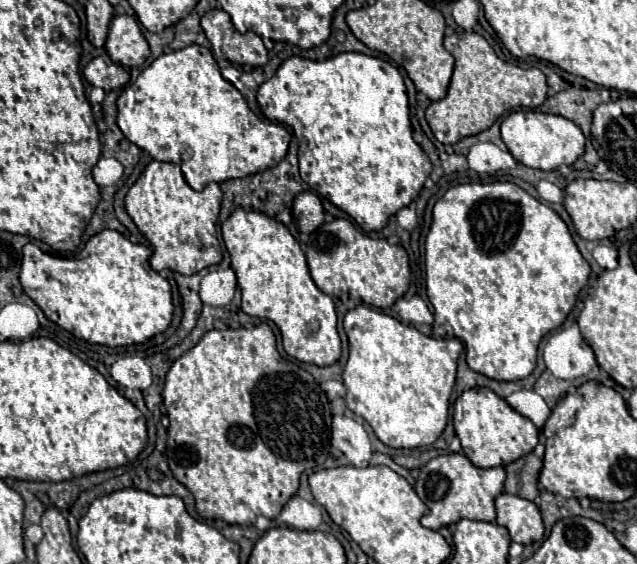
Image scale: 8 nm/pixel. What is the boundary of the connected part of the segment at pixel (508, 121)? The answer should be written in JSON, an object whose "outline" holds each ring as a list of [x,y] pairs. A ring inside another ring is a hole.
{"outline":[[[532,109],[512,111],[502,121],[500,131],[502,131],[502,141],[506,143],[510,153],[526,167],[554,171],[560,165],[572,165],[578,157],[584,155],[586,137],[584,137],[582,129],[574,121],[570,121],[562,115],[552,115],[552,113],[532,111]]]}

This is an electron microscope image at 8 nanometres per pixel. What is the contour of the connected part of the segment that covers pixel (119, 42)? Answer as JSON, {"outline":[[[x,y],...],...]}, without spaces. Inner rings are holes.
{"outline":[[[118,15],[112,19],[104,49],[112,63],[122,67],[140,67],[150,55],[148,43],[134,17]]]}

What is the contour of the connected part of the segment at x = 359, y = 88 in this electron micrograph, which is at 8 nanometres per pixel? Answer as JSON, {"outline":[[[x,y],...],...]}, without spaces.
{"outline":[[[340,53],[326,61],[302,57],[286,59],[272,79],[258,89],[258,105],[266,119],[288,125],[298,139],[298,159],[302,179],[320,195],[346,211],[364,231],[380,231],[388,219],[410,205],[424,179],[432,171],[426,153],[412,139],[406,87],[400,71],[386,59],[364,53]]]}

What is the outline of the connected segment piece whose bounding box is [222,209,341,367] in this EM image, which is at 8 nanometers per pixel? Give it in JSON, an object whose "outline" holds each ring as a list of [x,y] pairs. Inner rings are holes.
{"outline":[[[236,209],[222,223],[222,237],[242,291],[242,311],[274,321],[282,333],[284,351],[290,357],[318,367],[334,365],[341,356],[336,309],[332,299],[314,285],[304,251],[290,231],[274,217]]]}

